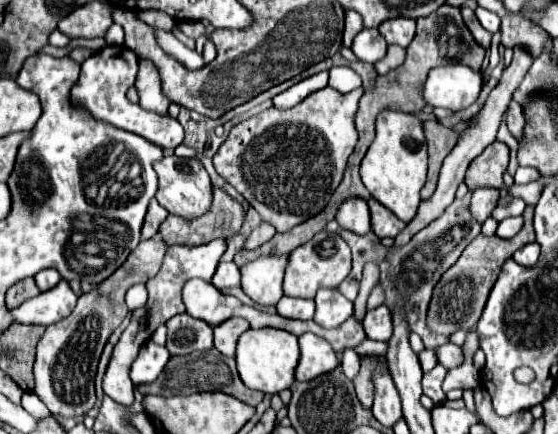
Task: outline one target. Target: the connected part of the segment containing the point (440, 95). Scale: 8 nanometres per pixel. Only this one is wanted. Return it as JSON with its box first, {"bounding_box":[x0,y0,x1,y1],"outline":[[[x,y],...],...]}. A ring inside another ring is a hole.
{"bounding_box":[424,65,482,111],"outline":[[[444,65],[430,71],[424,97],[432,107],[460,111],[470,107],[482,89],[482,73],[464,65]]]}

